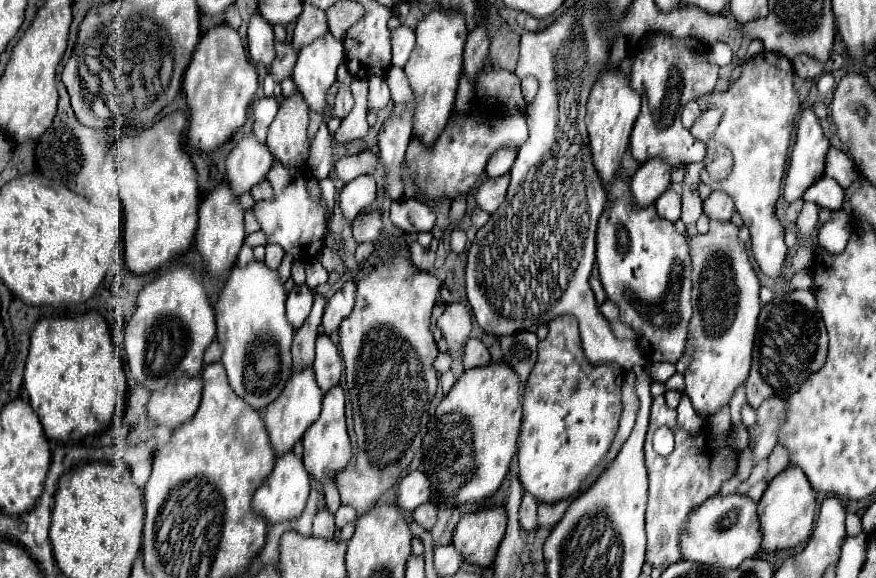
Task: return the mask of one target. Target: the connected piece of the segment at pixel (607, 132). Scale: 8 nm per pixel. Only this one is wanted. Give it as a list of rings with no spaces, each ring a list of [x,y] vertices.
[[[605,69],[603,75],[593,85],[589,101],[587,101],[589,145],[591,145],[593,165],[599,173],[599,179],[603,181],[603,185],[609,185],[621,169],[621,159],[627,151],[629,135],[631,135],[633,123],[635,123],[639,111],[641,111],[641,95],[635,89],[631,89],[629,79],[621,71]]]

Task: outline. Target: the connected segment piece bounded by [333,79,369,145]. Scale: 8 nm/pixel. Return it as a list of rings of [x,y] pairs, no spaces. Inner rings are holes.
[[[355,79],[351,83],[351,91],[355,97],[355,107],[349,113],[349,117],[345,117],[341,121],[339,129],[333,133],[335,143],[341,143],[341,145],[345,145],[353,139],[365,137],[369,131],[369,125],[365,119],[367,117],[367,79]]]

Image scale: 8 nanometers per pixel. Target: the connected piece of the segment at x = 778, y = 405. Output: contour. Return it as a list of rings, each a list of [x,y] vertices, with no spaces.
[[[771,397],[763,401],[763,405],[757,409],[757,423],[749,429],[753,457],[757,461],[763,461],[769,457],[773,447],[777,445],[779,435],[779,413],[785,409],[785,401],[781,397]]]

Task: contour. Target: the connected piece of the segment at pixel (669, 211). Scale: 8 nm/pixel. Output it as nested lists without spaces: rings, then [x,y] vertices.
[[[667,189],[667,191],[655,201],[655,207],[657,207],[659,217],[669,219],[669,221],[677,221],[679,215],[681,215],[681,197],[679,197],[673,189]]]

